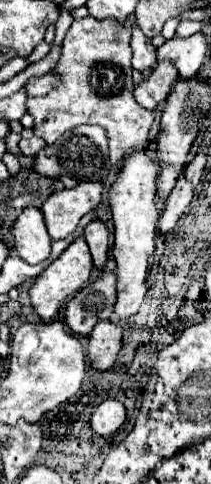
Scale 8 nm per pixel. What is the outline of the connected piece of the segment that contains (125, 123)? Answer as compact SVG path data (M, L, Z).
M83 17L73 21L69 27L61 57L53 71L61 77L61 85L55 87L45 97L27 99L27 111L35 119L33 131L37 137L45 139L47 145L55 143L65 131L95 123L107 131L109 157L119 163L129 151L143 149L147 133L153 123L153 111L141 109L133 99L133 79L131 79L131 47L129 47L129 25L117 25L117 21L105 19L97 21L93 17Z

